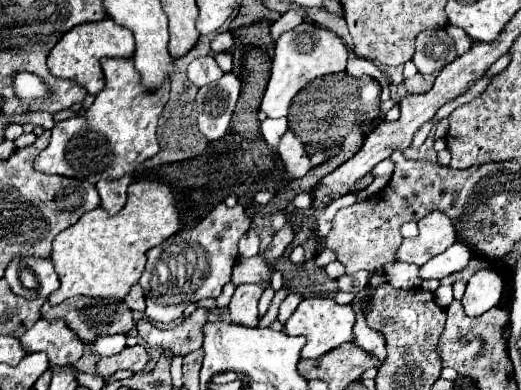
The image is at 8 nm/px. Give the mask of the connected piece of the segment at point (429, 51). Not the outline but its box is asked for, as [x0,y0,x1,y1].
[412,30,456,74]

